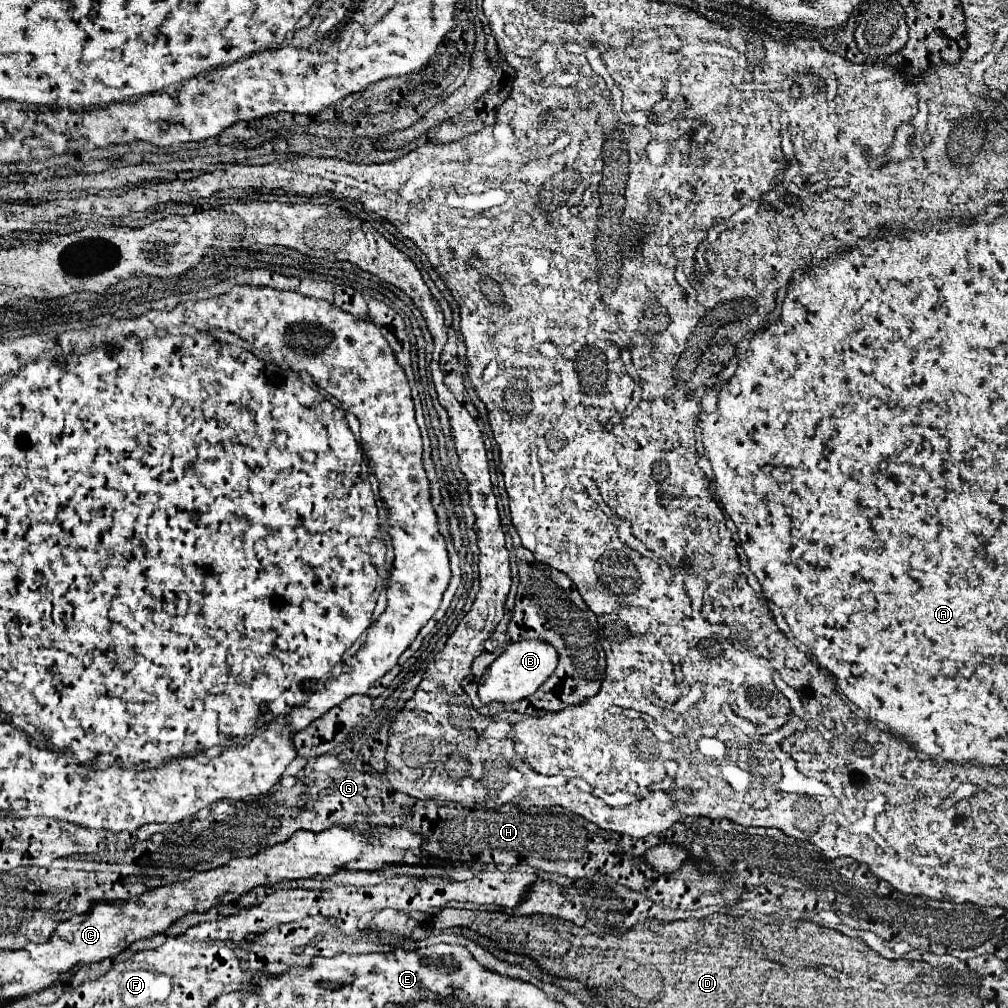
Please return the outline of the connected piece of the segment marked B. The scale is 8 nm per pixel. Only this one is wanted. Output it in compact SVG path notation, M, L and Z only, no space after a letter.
M524 639L518 643L508 643L506 651L482 675L478 685L478 695L484 705L494 701L502 703L518 701L522 697L532 695L554 673L556 665L558 665L558 651L548 641Z

